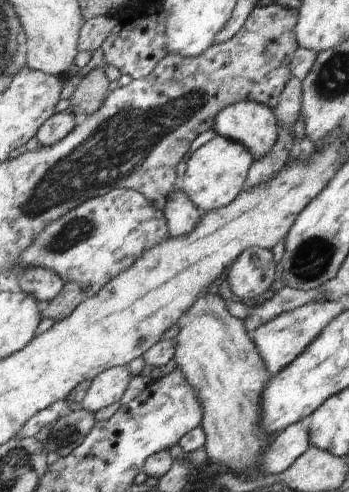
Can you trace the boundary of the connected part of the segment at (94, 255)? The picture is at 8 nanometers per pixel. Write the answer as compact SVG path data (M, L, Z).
M115 188L102 196L87 200L63 218L49 222L34 246L21 254L18 270L47 268L68 282L77 282L88 297L98 294L111 280L129 270L169 233L162 212L155 210L137 190Z

